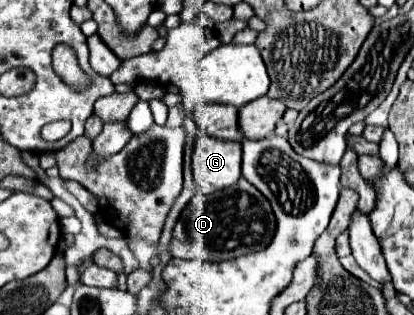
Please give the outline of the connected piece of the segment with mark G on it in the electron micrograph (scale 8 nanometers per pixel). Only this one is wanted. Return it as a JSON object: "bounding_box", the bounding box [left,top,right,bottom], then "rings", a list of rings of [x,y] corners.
{"bounding_box":[193,135,241,195],"rings":[[[197,135],[193,151],[193,175],[197,193],[211,195],[241,179],[241,143]]]}

